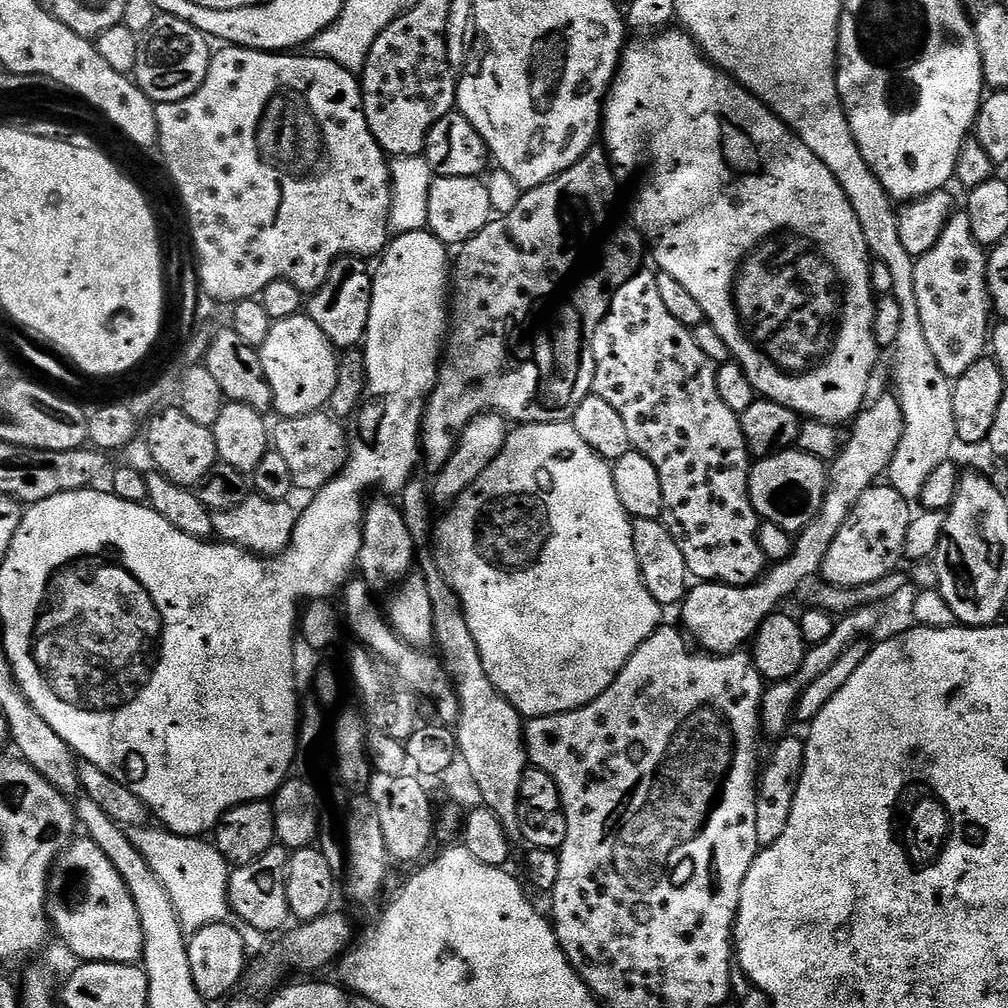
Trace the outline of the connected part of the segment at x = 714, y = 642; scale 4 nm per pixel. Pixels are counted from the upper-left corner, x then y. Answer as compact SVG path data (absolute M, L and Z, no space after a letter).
M888 394L874 400L856 417L851 425L852 437L843 441L836 459L831 461L827 469L828 489L824 504L820 513L795 537L791 554L773 563L757 583L747 584L744 588L711 582L700 582L689 587L688 595L682 601L682 628L703 651L723 657L741 651L755 637L762 622L766 622L768 616L779 609L776 607L783 600L790 599L811 576L821 575L824 559L826 554L830 554L834 538L838 538L838 530L842 530L842 522L846 522L858 498L862 498L862 494L877 483L876 476L883 477L887 473L894 450L898 450L898 442L902 438L902 410L895 395Z

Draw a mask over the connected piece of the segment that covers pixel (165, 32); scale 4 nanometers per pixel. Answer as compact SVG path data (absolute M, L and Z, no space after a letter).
M160 14L139 41L134 83L153 104L182 102L200 89L212 61L213 49L208 48L209 37L193 24L177 16Z

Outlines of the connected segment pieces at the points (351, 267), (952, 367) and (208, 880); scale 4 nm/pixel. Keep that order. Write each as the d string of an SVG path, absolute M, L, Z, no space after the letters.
M342 256L330 266L330 270L326 274L326 282L322 282L322 286L316 292L311 293L306 300L306 314L314 322L318 322L318 327L322 329L322 334L326 334L326 338L330 338L330 342L337 350L356 350L364 343L364 335L368 333L368 323L370 322L370 306L372 305L372 278L373 273L367 268L363 259L354 256Z
M957 210L952 213L946 230L942 230L938 246L916 260L914 294L918 314L922 314L922 331L934 353L934 362L938 362L938 370L953 382L966 374L974 362L985 359L990 344L994 309L988 295L988 257L989 253L970 230L967 211Z
M141 826L131 829L129 836L146 864L154 870L166 892L174 902L179 924L185 935L191 936L214 923L223 923L231 917L228 904L228 877L230 866L215 845L200 842L198 838L173 834L164 828Z

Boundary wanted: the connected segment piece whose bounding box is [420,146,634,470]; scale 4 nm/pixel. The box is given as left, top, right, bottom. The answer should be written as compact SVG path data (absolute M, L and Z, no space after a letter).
M593 146L578 163L567 168L561 176L556 176L537 188L527 189L521 195L524 197L501 220L493 219L478 235L470 237L459 249L460 257L454 260L454 267L450 272L450 331L447 333L446 347L438 364L436 385L429 395L428 405L424 407L420 425L422 460L425 465L428 463L432 470L443 468L456 448L460 432L476 416L482 416L485 412L494 412L516 426L562 424L571 421L578 406L582 406L584 399L592 392L596 369L592 353L594 330L598 330L598 326L608 313L608 303L612 300L612 293L634 275L631 250L612 233L612 212L608 209L608 191L612 188L612 175L614 170L605 149Z

